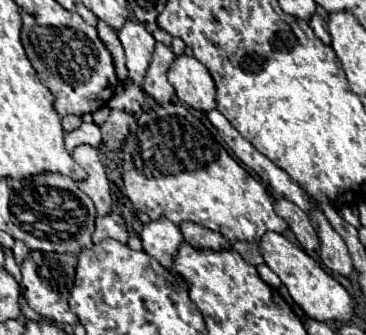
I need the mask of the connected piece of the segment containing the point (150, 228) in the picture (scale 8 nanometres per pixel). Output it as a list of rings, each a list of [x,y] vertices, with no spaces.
[[[164,218],[144,224],[144,230],[140,232],[140,240],[144,252],[150,254],[154,260],[158,260],[164,268],[172,268],[178,250],[184,244],[184,236],[180,228]]]

